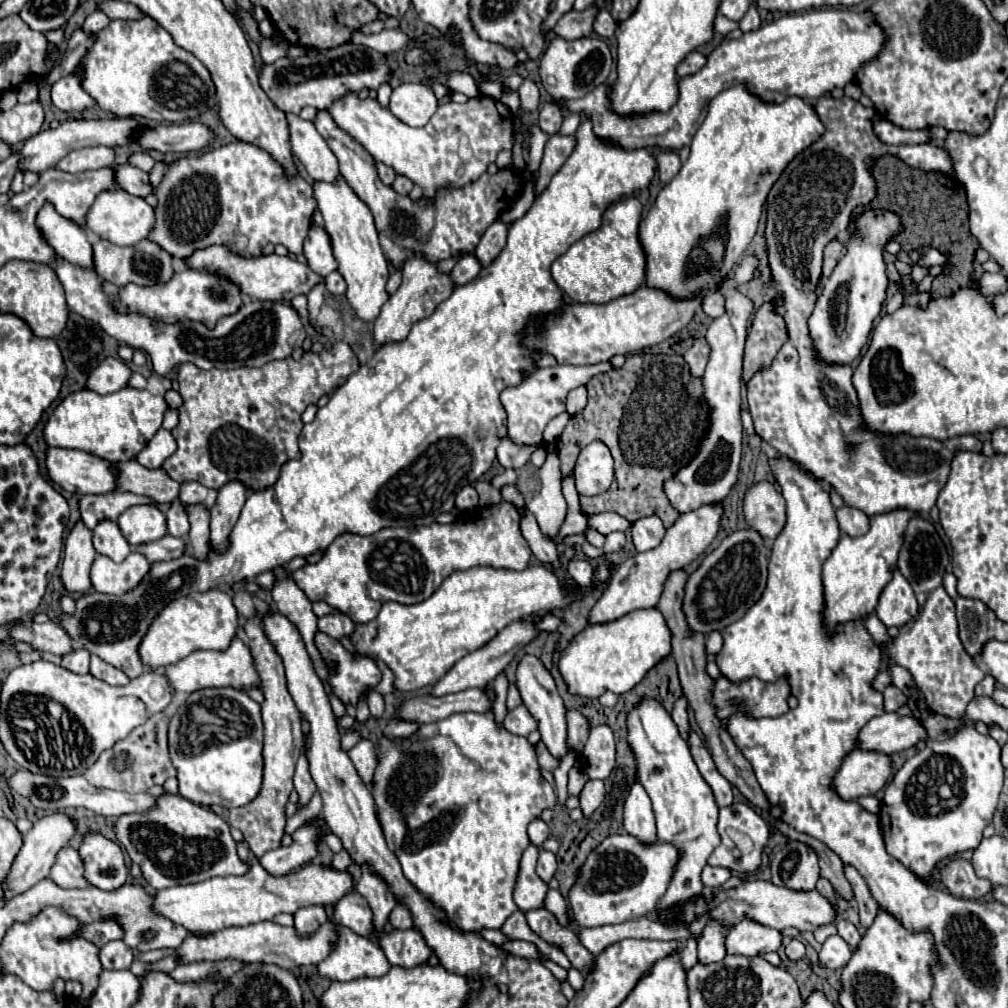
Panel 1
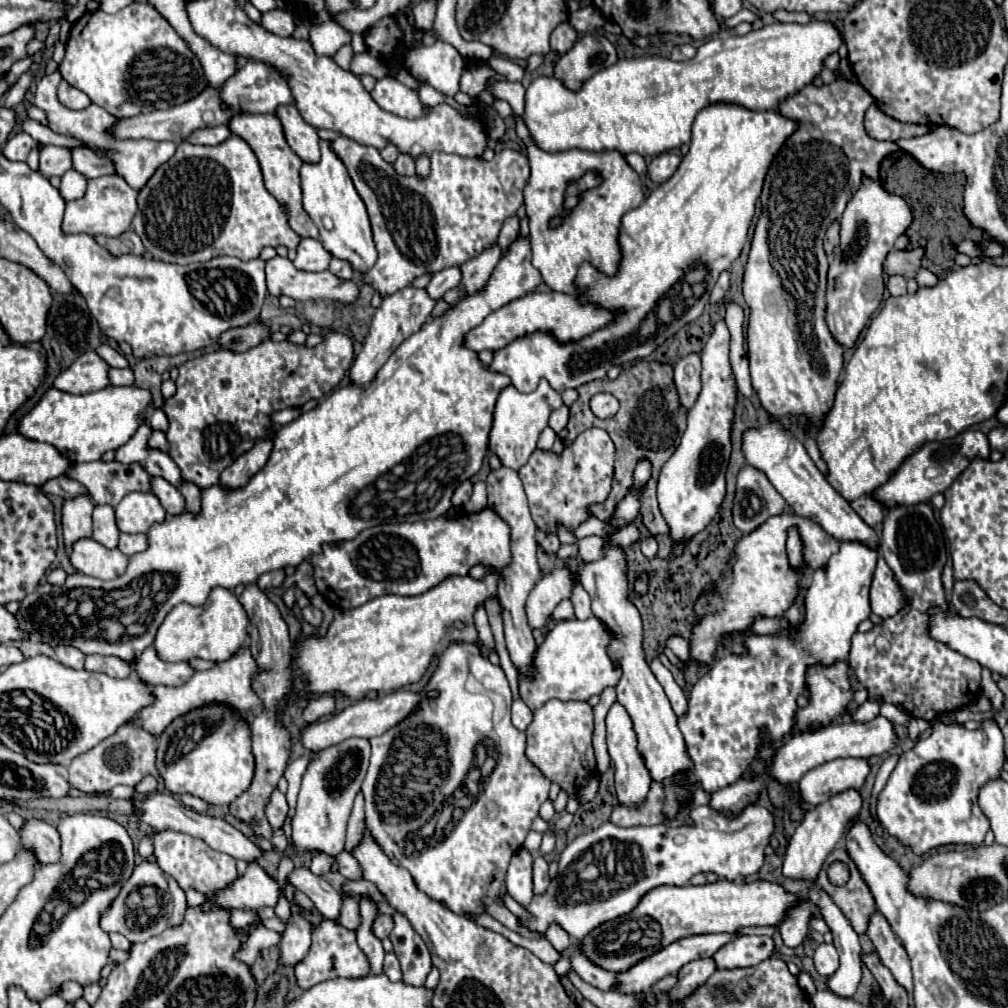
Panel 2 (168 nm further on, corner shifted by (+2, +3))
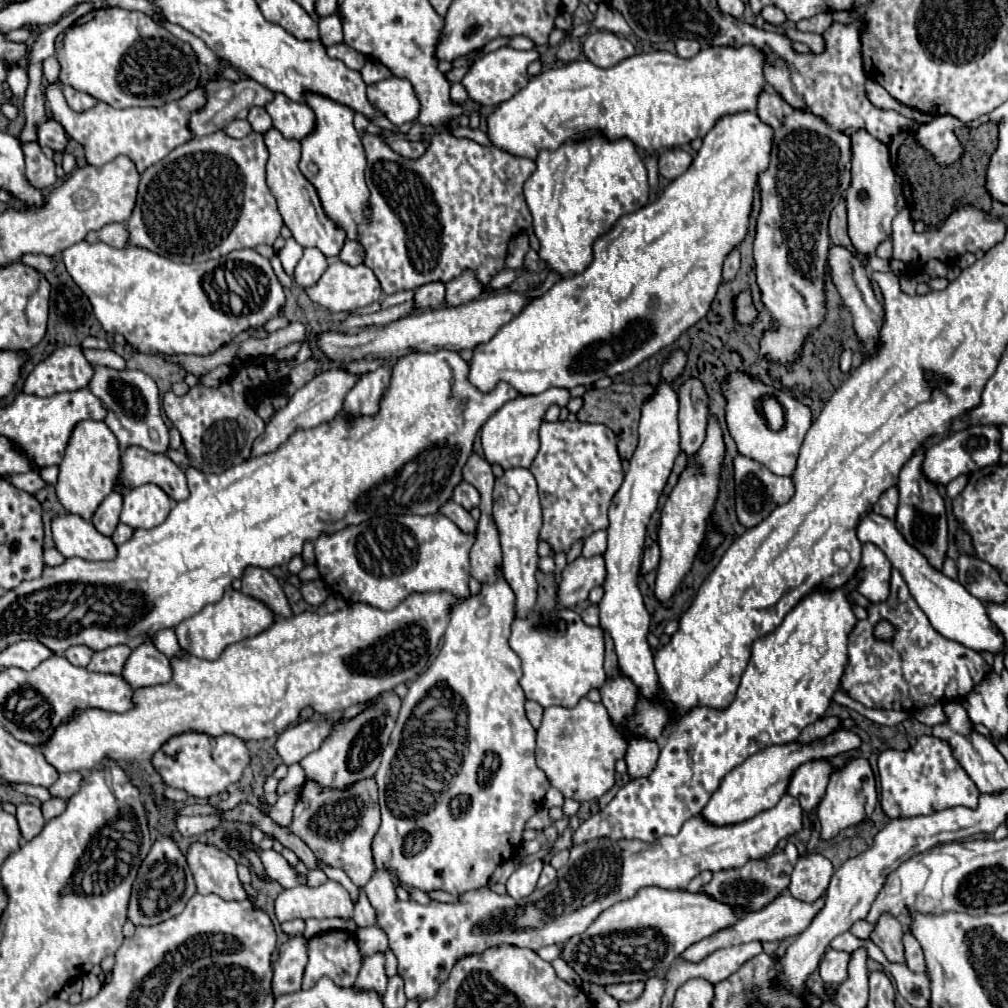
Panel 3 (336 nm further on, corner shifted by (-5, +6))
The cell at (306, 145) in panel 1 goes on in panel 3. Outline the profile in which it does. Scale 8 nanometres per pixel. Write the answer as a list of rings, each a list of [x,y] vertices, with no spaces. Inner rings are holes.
[[[275,93],[273,101],[265,105],[265,111],[273,119],[273,127],[283,133],[287,139],[303,139],[313,131],[313,111],[305,103],[287,99],[281,93]]]

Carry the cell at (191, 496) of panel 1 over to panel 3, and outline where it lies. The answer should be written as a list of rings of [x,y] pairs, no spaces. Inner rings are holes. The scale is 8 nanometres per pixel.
[[[93,365],[93,377],[87,389],[99,397],[103,407],[107,409],[105,423],[115,433],[121,449],[129,445],[145,447],[147,451],[161,451],[165,453],[169,447],[169,429],[161,417],[161,399],[157,393],[155,381],[143,371],[131,369],[111,369],[103,365]]]

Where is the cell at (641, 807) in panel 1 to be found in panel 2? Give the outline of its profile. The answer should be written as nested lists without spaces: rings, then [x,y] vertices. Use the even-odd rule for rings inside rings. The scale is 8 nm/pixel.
[[[618,702],[610,708],[608,716],[606,716],[606,728],[608,728],[608,752],[610,752],[610,758],[614,760],[616,764],[616,794],[618,794],[618,800],[622,806],[640,806],[644,804],[648,792],[650,792],[650,784],[652,784],[652,778],[650,774],[646,774],[646,766],[636,750],[636,738],[634,738],[634,730],[632,730],[632,722],[630,722],[630,716],[626,714],[626,710],[622,706],[618,706]]]

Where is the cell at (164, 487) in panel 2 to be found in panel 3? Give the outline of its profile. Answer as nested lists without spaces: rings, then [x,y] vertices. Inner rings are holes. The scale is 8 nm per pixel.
[[[131,445],[123,449],[119,471],[119,483],[127,489],[155,483],[175,501],[189,497],[185,471],[175,465],[165,453],[151,453],[143,447]]]

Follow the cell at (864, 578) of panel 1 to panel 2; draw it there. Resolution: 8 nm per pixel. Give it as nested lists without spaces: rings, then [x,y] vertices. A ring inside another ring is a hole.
[[[840,540],[840,550],[832,554],[822,568],[812,572],[812,582],[806,590],[806,618],[796,640],[788,634],[750,636],[746,640],[750,656],[722,654],[716,666],[712,666],[710,672],[696,682],[690,694],[688,714],[678,720],[678,728],[684,734],[688,754],[694,762],[694,772],[674,778],[674,782],[670,782],[670,790],[652,782],[648,798],[642,806],[616,806],[610,820],[618,826],[662,824],[662,810],[670,814],[678,802],[686,802],[694,782],[700,782],[710,794],[734,784],[746,766],[754,762],[760,742],[760,726],[768,726],[772,742],[780,746],[782,738],[792,730],[796,698],[806,692],[806,666],[814,662],[830,664],[834,660],[846,660],[850,640],[856,634],[858,624],[872,614],[870,584],[876,560],[876,548],[858,540]]]

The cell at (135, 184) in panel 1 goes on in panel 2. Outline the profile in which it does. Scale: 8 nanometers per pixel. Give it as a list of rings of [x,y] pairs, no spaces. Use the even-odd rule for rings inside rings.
[[[74,148],[72,154],[74,154],[74,168],[86,178],[100,178],[100,176],[116,174],[112,160],[98,156],[90,148]]]

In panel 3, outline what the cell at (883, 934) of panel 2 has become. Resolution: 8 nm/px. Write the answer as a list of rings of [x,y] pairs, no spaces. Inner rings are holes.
[[[903,933],[903,943],[905,943],[907,967],[915,973],[923,973],[927,969],[927,965],[925,965],[925,955],[923,955],[919,941],[911,933]]]

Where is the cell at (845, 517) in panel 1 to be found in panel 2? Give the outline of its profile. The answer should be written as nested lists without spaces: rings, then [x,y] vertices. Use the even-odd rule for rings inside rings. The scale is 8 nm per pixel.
[[[860,496],[856,500],[850,502],[852,510],[870,526],[870,528],[878,528],[882,524],[884,518],[884,510],[882,506],[878,506],[878,502],[874,502],[870,496]]]

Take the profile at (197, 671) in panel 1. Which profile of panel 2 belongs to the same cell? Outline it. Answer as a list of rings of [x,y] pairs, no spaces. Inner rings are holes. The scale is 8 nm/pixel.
[[[146,648],[142,652],[142,658],[138,658],[138,662],[134,664],[134,672],[140,680],[144,680],[150,686],[182,686],[186,684],[192,676],[194,676],[194,668],[188,662],[162,662],[156,654],[154,648]]]

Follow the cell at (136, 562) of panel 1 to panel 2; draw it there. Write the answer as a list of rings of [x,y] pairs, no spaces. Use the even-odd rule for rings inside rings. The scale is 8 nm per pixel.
[[[92,538],[78,540],[70,556],[70,562],[78,572],[100,580],[114,580],[116,576],[120,576],[126,570],[128,560],[130,558],[122,554],[118,548],[108,550]]]

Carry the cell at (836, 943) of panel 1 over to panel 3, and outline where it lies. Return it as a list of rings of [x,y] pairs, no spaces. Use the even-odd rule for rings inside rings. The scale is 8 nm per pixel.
[[[829,949],[821,963],[819,963],[819,971],[821,971],[821,979],[825,983],[833,983],[835,987],[839,983],[843,983],[849,975],[847,975],[847,965],[851,961],[851,953],[843,953],[843,951],[835,951]]]

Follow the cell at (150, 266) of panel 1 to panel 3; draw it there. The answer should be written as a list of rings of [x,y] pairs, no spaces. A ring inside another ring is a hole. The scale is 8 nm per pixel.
[[[109,223],[109,225],[101,227],[99,231],[87,233],[85,241],[87,241],[87,243],[97,243],[97,241],[101,241],[101,243],[107,243],[107,245],[111,245],[111,247],[121,249],[121,247],[127,247],[127,229],[125,229],[123,223]]]

